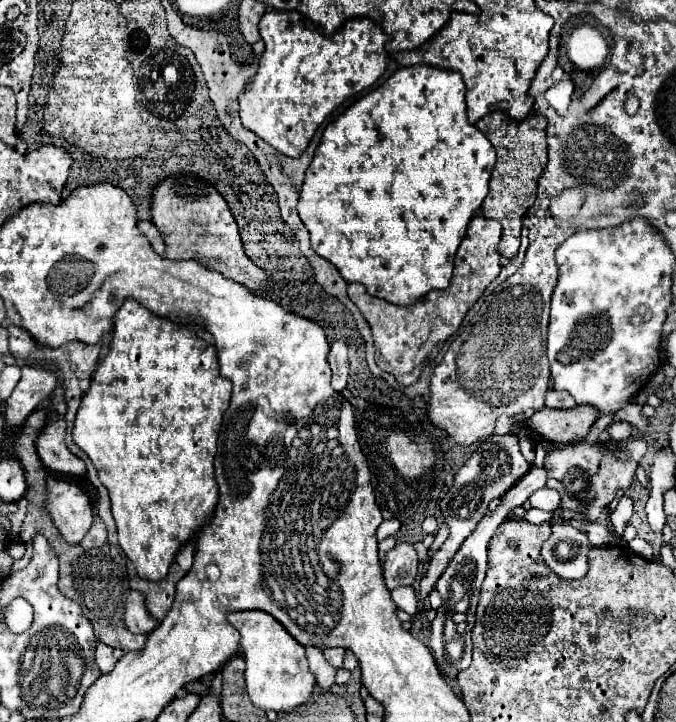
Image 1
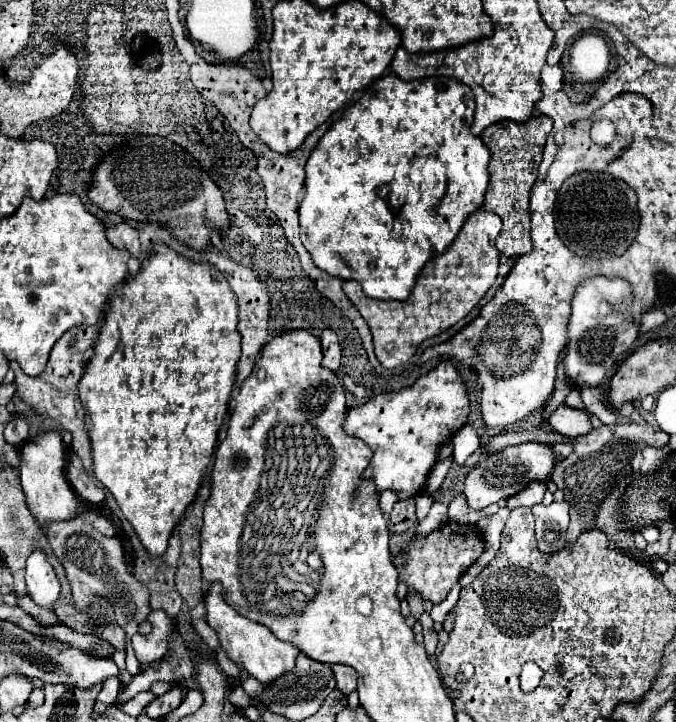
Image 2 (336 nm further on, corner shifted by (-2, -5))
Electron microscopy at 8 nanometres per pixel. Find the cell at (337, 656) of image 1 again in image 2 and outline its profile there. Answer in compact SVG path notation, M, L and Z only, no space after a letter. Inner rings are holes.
M333 665L333 673L335 673L335 679L337 679L337 689L339 691L343 691L345 695L355 691L355 687L357 687L357 673L351 667Z

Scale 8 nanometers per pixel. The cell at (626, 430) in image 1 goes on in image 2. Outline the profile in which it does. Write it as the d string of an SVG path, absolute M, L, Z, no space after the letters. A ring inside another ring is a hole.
M561 403L549 417L549 425L563 437L575 439L581 435L587 435L591 431L591 423L589 423L589 413L587 411L579 411L573 407L567 407L565 403Z

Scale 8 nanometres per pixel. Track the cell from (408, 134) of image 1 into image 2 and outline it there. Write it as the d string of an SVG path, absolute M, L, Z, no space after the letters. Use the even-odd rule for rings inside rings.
M385 73L373 85L369 85L363 95L371 95L371 105L369 103L365 103L365 105L355 103L353 107L349 107L343 113L343 117L335 125L331 125L331 129L319 141L319 145L315 147L315 151L311 153L311 157L305 165L307 195L301 201L299 211L297 211L299 225L301 225L301 241L303 241L305 249L311 253L311 257L319 269L323 269L329 275L335 275L343 281L347 281L347 279L359 281L367 297L383 299L383 301L391 301L391 299L405 301L409 297L423 265L427 261L431 261L431 257L437 257L439 253L443 253L451 245L451 241L457 237L457 233L459 233L461 225L465 223L465 219L469 217L469 213L477 211L483 205L485 189L489 183L489 171L487 171L489 149L483 145L483 141L479 137L471 135L469 127L471 127L473 113L475 113L475 99L473 99L471 89L457 79L431 77L431 79L403 81L403 79L395 77L393 73Z

